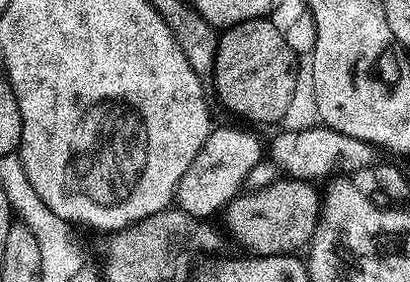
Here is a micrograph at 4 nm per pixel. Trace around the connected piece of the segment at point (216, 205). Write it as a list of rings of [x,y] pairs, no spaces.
[[[217,126],[206,137],[206,145],[190,161],[190,169],[182,177],[176,190],[178,207],[195,218],[207,220],[215,211],[223,212],[228,204],[245,190],[248,174],[260,163],[260,139],[252,131],[240,127]]]

